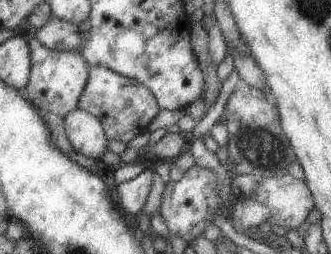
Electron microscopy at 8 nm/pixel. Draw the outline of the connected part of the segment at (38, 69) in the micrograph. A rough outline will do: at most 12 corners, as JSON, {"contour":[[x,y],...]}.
{"contour":[[27,42],[25,97],[64,117],[77,108],[89,67],[79,52]]}

